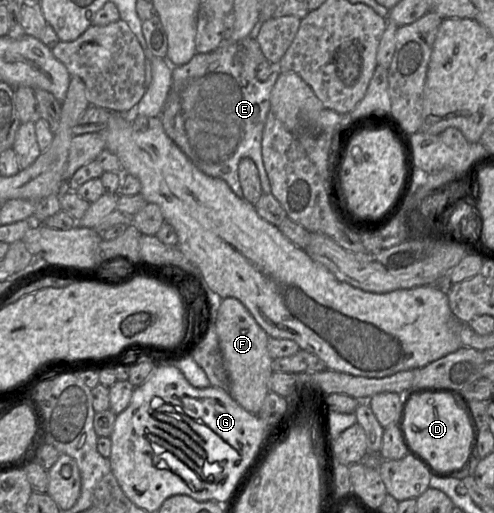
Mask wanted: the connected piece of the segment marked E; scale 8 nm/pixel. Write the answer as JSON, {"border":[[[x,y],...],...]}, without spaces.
{"border":[[[239,42],[223,44],[210,53],[196,53],[192,59],[172,70],[172,84],[161,115],[166,134],[176,143],[189,160],[204,174],[224,180],[233,193],[243,198],[238,175],[238,165],[242,158],[248,157],[255,163],[262,193],[271,194],[270,181],[262,158],[262,134],[266,118],[270,112],[271,91],[279,77],[274,71],[269,78],[261,82],[256,78],[256,68],[262,62],[250,59],[250,71],[241,68],[240,57],[237,56]]]}

